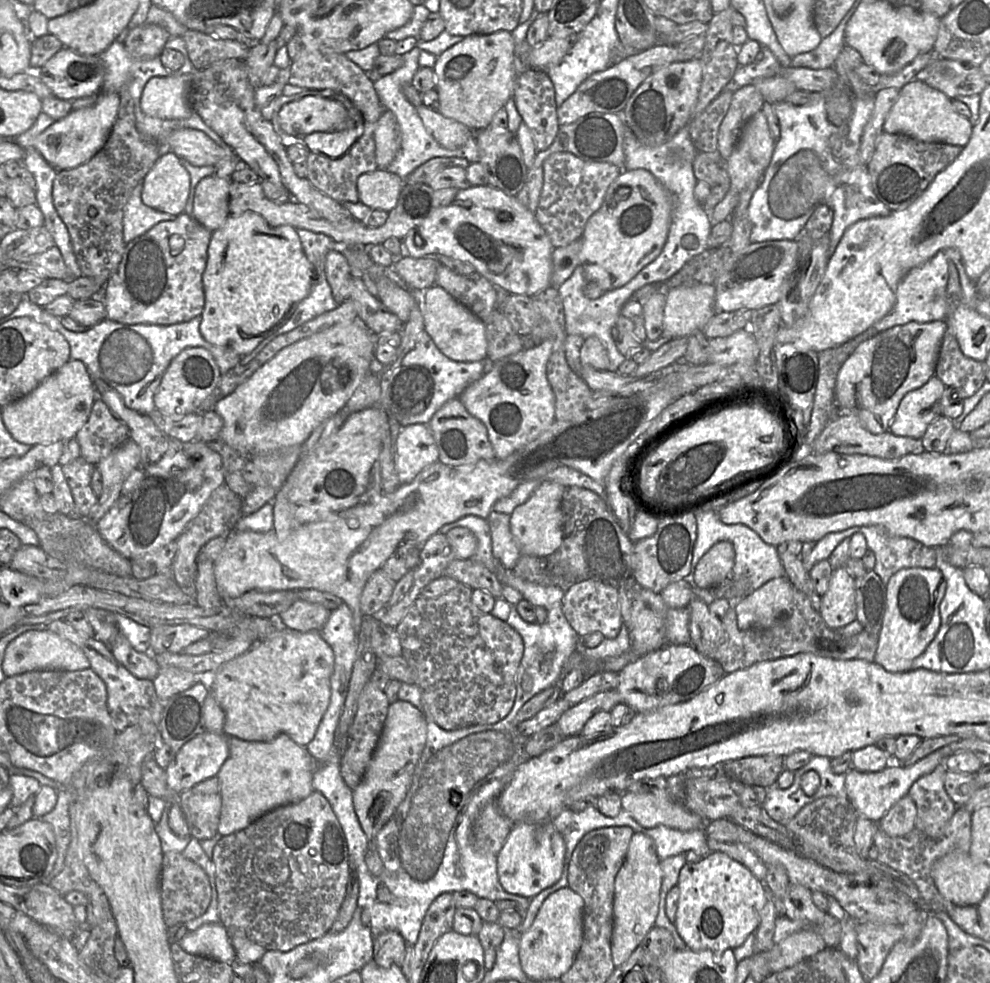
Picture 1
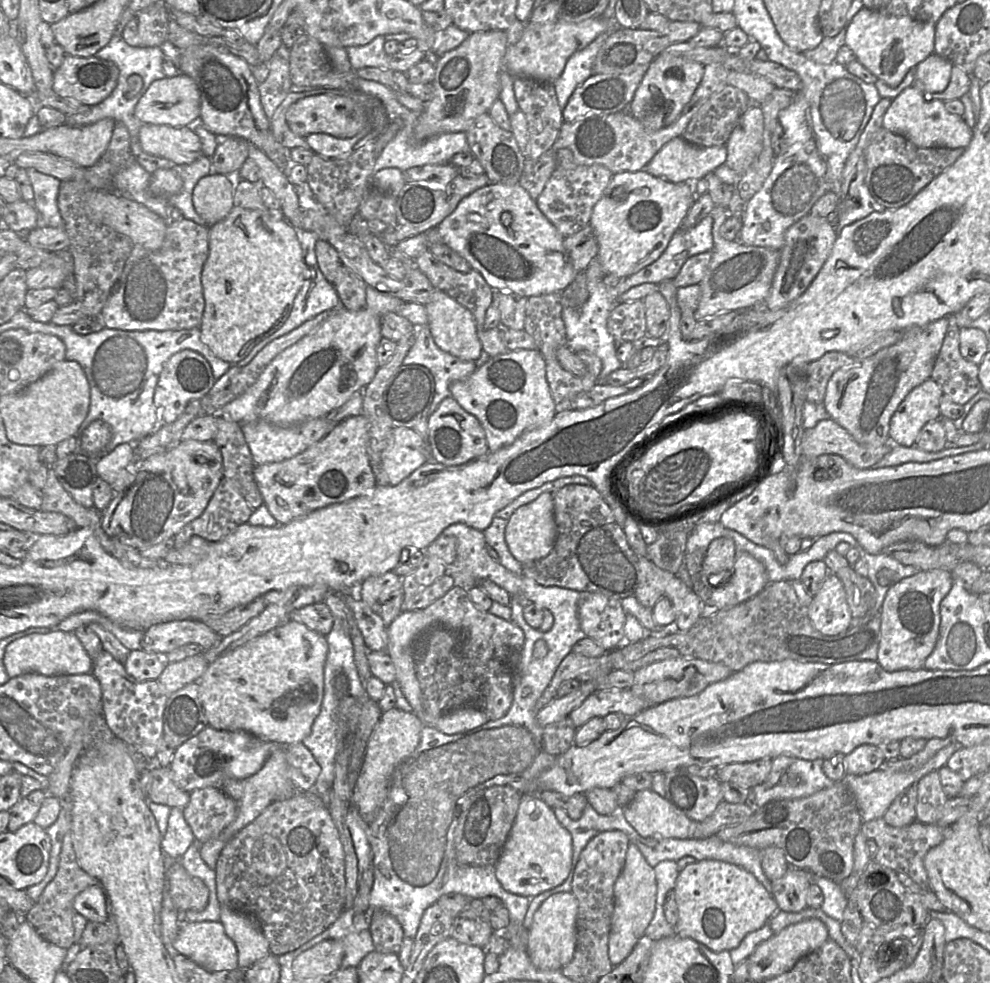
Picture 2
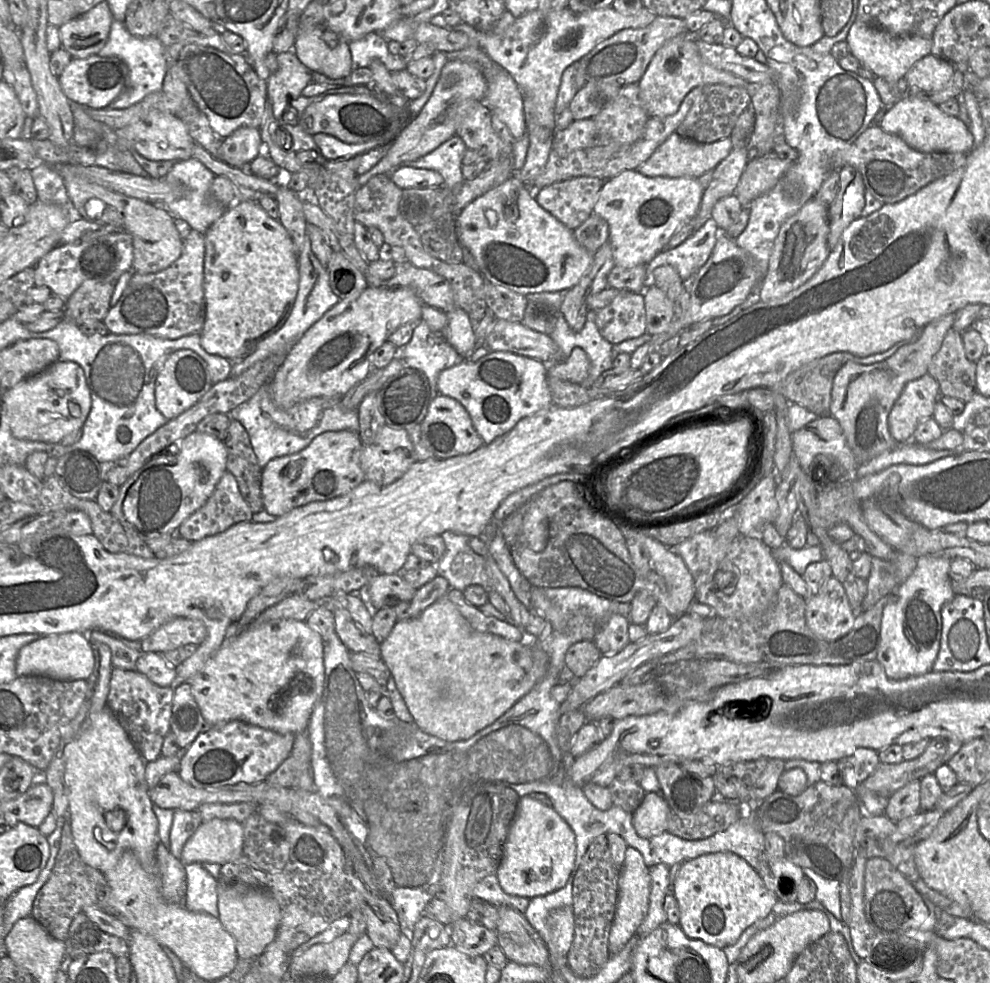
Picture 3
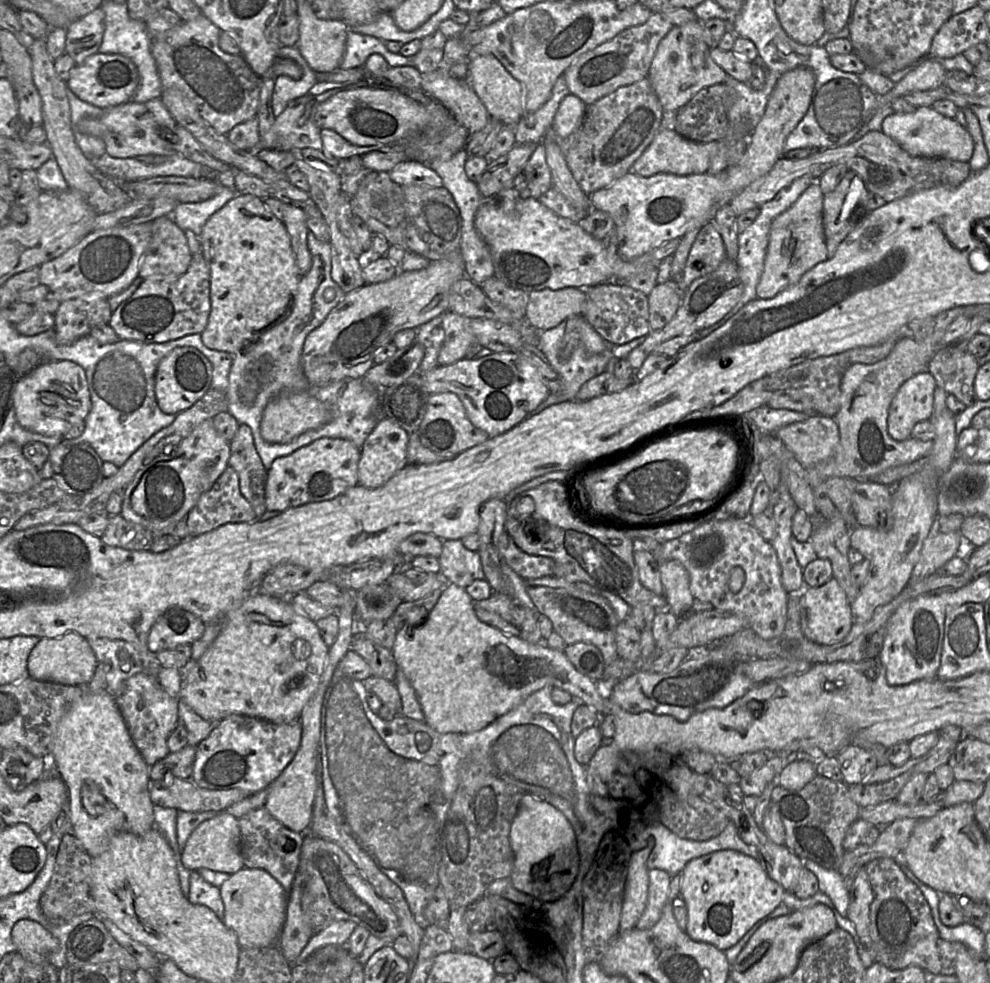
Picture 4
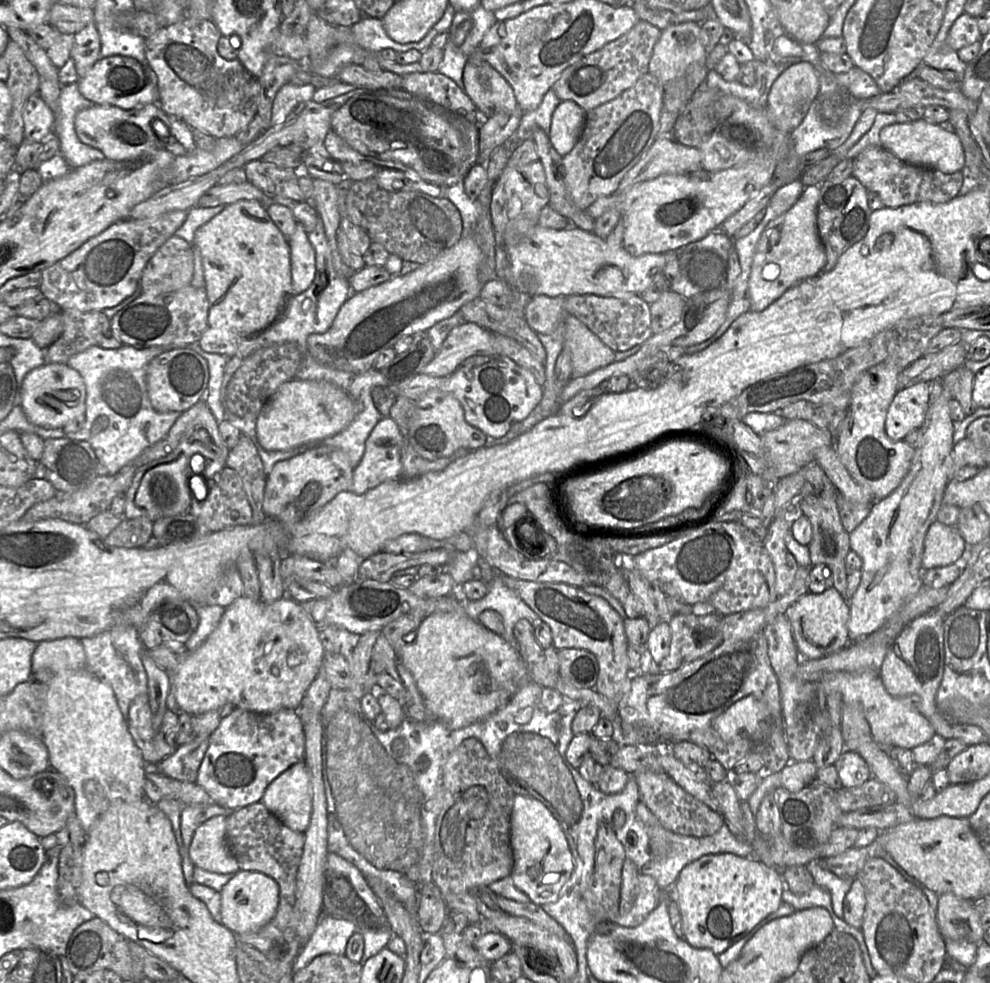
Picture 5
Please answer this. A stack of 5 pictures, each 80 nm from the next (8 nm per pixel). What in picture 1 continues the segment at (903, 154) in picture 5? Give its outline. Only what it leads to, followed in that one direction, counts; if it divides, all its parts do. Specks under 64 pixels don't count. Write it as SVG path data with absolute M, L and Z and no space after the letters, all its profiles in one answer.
M914 79L900 89L896 102L885 118L883 132L906 134L923 142L964 147L970 139L973 126L969 119L954 110L951 100L941 91Z

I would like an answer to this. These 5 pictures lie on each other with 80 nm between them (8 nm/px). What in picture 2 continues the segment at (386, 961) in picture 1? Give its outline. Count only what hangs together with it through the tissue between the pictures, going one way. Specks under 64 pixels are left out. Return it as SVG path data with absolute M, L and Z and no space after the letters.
M375 909L370 917L369 931L375 951L398 954L404 932L401 924L392 914L383 909Z

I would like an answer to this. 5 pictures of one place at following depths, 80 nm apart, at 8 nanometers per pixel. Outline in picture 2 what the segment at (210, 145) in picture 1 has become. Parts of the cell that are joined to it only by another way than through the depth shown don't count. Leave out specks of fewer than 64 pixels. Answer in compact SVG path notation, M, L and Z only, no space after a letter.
M143 124L139 129L138 137L146 153L164 158L173 165L191 164L203 155L199 136L188 126Z

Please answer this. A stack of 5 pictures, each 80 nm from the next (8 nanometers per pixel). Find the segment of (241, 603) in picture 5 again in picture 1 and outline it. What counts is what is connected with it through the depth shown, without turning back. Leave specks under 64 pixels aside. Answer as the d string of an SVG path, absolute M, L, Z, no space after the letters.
M282 628L270 638L253 645L244 654L224 663L220 668L212 673L209 678L210 691L214 694L226 715L224 734L226 736L234 736L242 740L256 742L270 741L280 734L286 734L298 745L306 747L314 738L321 719L329 706L331 696L330 677L334 669L334 659L335 656L331 647L321 637L318 631L300 632L288 628Z

